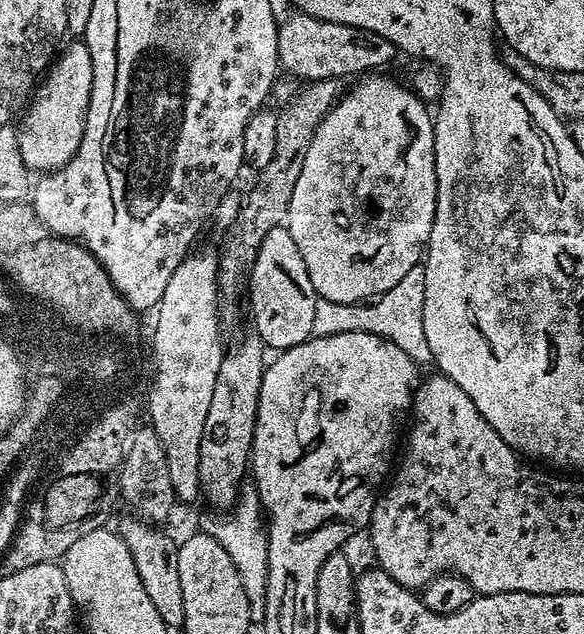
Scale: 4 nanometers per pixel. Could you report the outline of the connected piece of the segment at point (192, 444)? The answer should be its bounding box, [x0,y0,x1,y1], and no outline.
[147,250,223,503]

